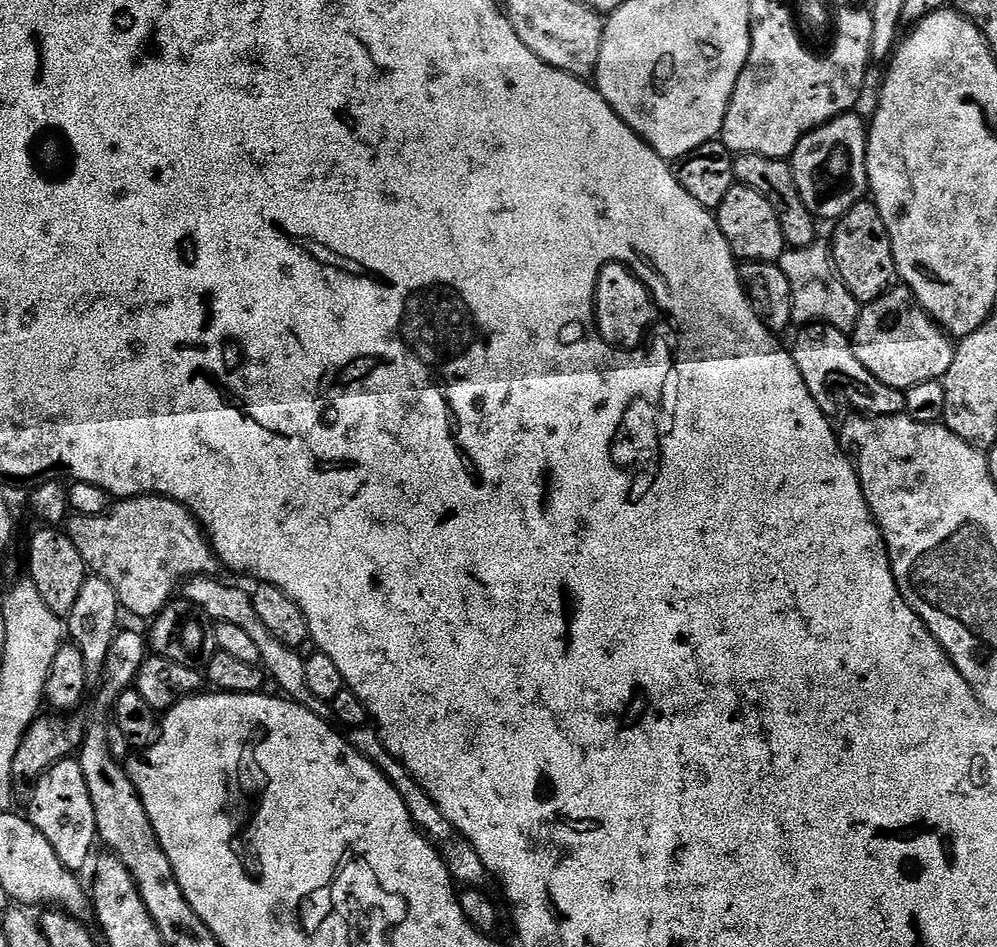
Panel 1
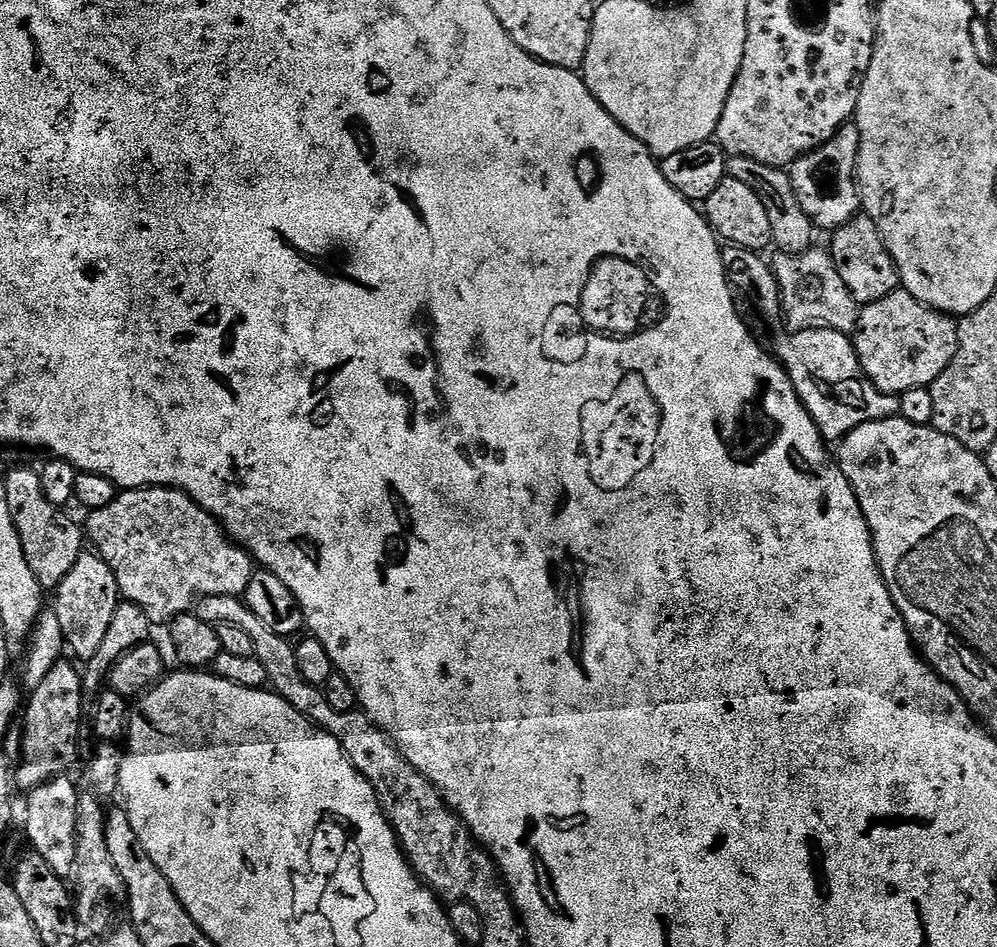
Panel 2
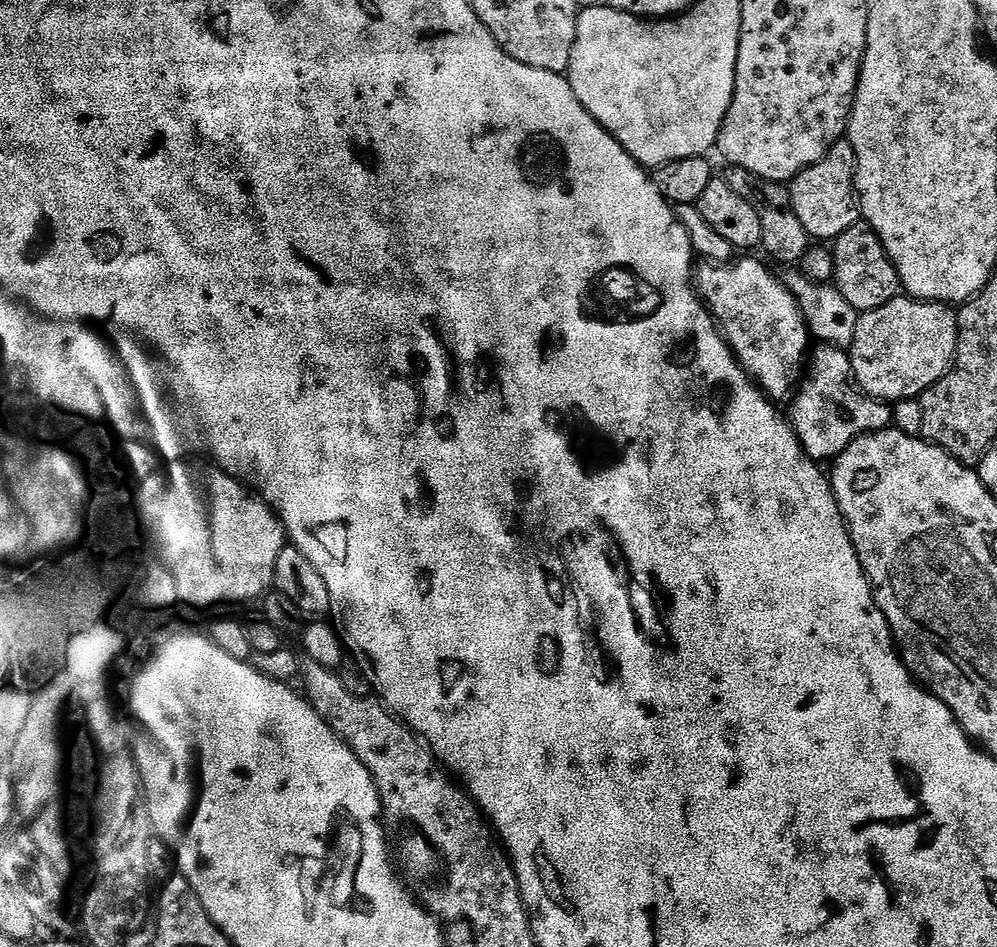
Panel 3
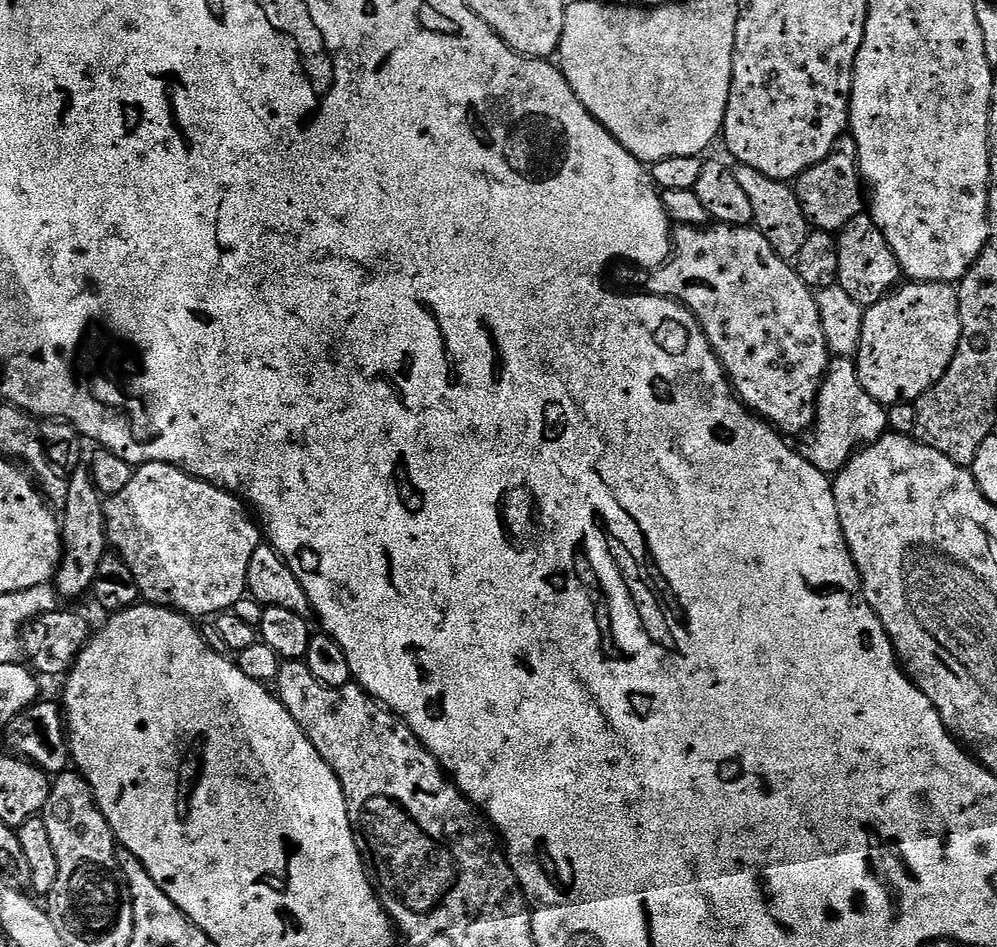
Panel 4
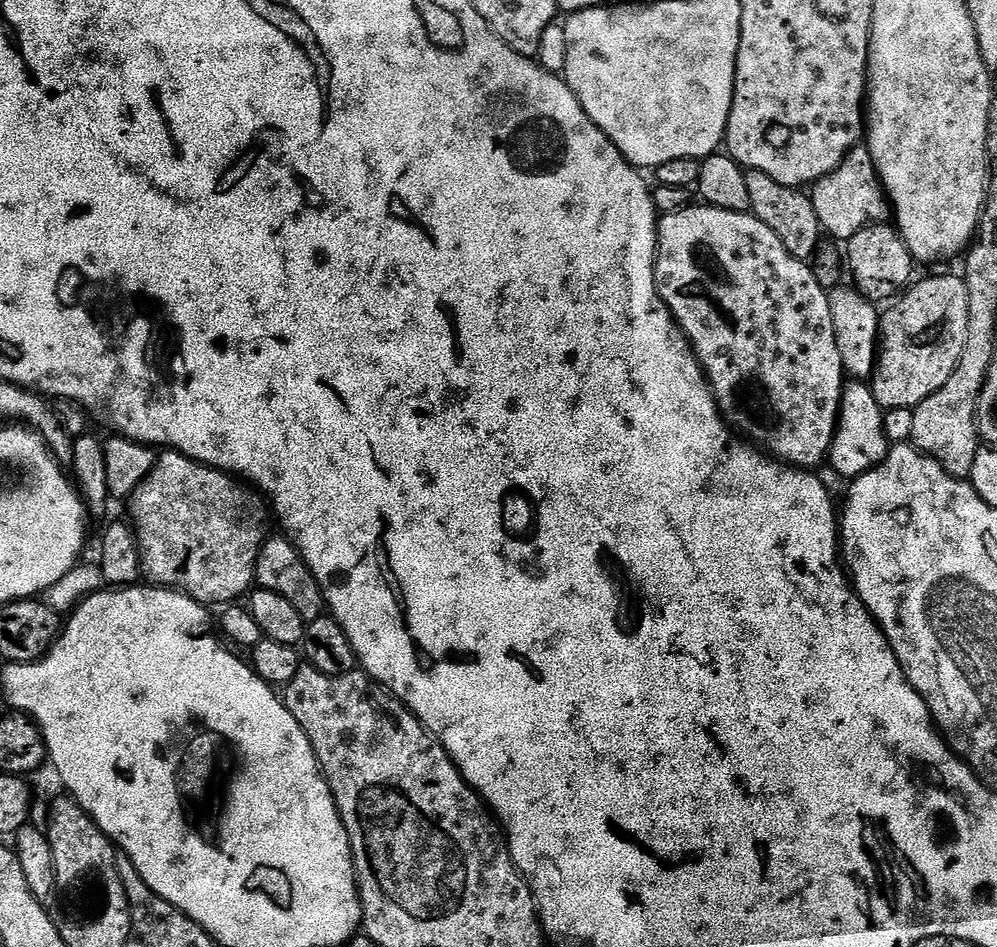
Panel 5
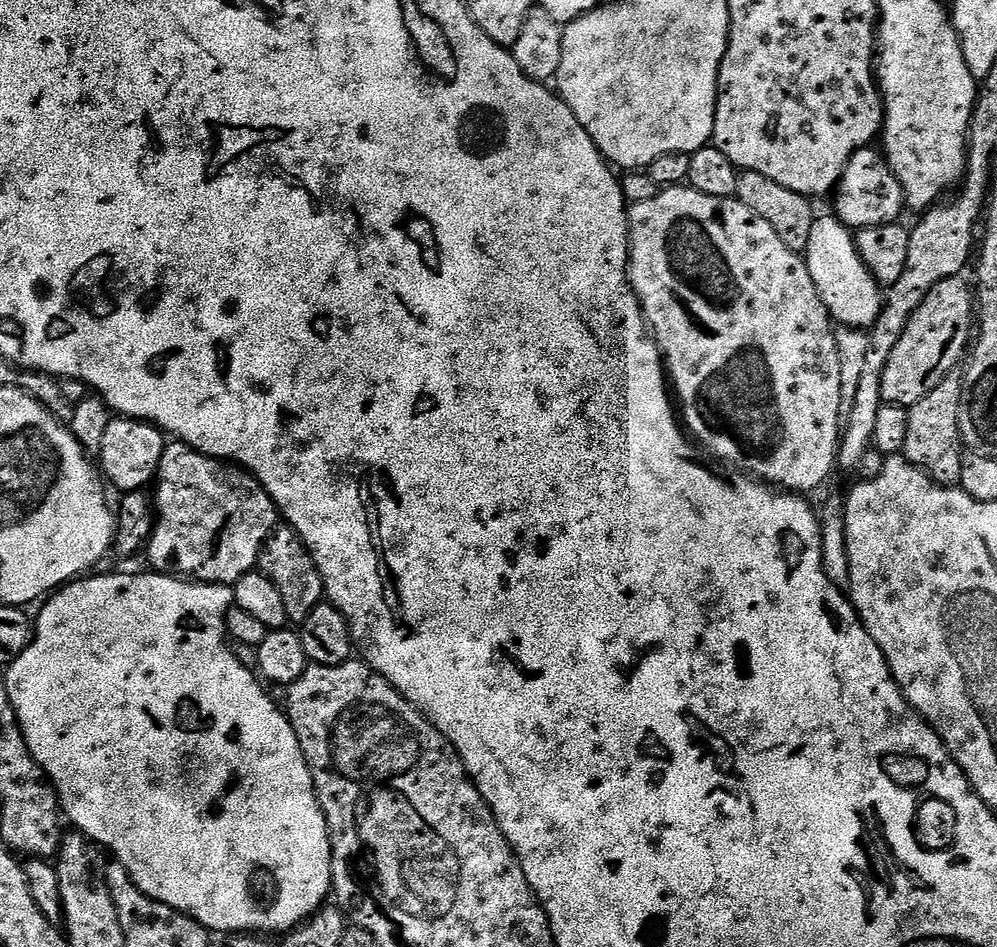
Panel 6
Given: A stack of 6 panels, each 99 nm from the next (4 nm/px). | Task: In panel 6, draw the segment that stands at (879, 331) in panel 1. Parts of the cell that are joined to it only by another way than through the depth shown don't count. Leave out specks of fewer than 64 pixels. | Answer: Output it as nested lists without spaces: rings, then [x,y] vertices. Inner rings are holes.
[[[951,276],[931,288],[898,338],[882,374],[882,398],[885,404],[899,404],[909,409],[934,386],[953,375],[952,367],[963,361],[974,336],[974,292],[960,276]]]

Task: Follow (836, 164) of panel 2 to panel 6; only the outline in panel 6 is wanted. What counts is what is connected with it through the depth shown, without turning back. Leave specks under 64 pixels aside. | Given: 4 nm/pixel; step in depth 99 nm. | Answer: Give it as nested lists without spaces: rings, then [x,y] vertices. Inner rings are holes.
[[[869,146],[858,150],[846,162],[846,168],[834,189],[836,210],[834,216],[851,230],[869,228],[870,226],[886,226],[897,223],[900,215],[906,212],[902,182],[890,170],[883,151]]]

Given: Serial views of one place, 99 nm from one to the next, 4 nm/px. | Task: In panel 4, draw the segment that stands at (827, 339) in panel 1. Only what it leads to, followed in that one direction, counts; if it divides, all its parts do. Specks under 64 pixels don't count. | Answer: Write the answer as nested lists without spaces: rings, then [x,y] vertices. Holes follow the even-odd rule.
[[[849,357],[831,359],[828,375],[816,401],[816,418],[810,432],[810,446],[806,448],[811,464],[829,476],[835,475],[848,464],[858,449],[880,440],[888,429],[888,411],[885,405],[871,398],[862,386],[855,361]]]

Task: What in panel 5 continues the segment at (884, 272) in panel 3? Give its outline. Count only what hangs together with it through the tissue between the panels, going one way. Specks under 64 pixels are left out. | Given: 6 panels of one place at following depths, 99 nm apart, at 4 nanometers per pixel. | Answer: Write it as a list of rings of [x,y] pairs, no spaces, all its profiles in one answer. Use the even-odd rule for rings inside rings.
[[[891,223],[871,224],[846,241],[846,268],[852,271],[851,283],[867,300],[881,302],[899,297],[913,283],[912,267],[910,250]]]

